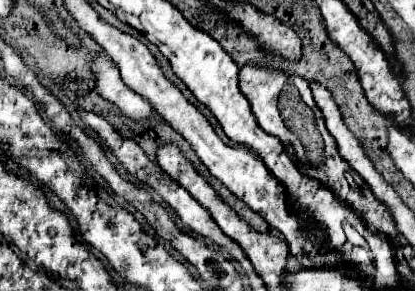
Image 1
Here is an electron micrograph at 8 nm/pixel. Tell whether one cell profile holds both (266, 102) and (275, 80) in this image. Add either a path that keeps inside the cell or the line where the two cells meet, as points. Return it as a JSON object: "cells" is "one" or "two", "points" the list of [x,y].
{"cells":"one","points":[[272,91]]}

